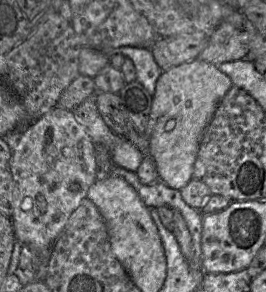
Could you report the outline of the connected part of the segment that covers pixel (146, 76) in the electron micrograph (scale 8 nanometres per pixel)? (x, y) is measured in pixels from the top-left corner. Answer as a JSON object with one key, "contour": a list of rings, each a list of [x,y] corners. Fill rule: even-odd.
{"contour":[[[121,47],[112,50],[100,50],[106,53],[110,58],[114,55],[121,54],[133,61],[137,82],[139,82],[147,91],[154,95],[156,92],[156,84],[163,70],[158,66],[154,59],[151,49],[139,47]]]}

